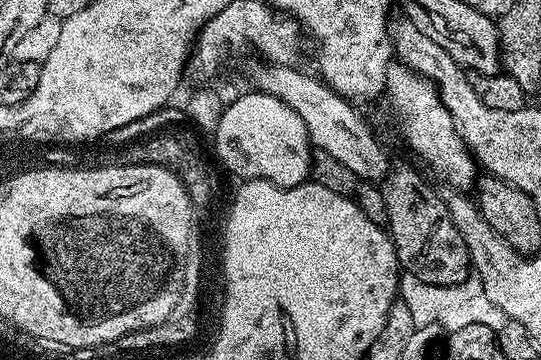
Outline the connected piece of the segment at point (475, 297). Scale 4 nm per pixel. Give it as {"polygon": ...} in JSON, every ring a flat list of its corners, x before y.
{"polygon":[[403,273,398,287,400,300,406,304,416,328,439,326,447,333,469,327,471,324,483,324,486,328,498,332,510,321,496,304,492,304,485,295,480,279,470,276,462,284,442,286,428,284,413,274]]}

